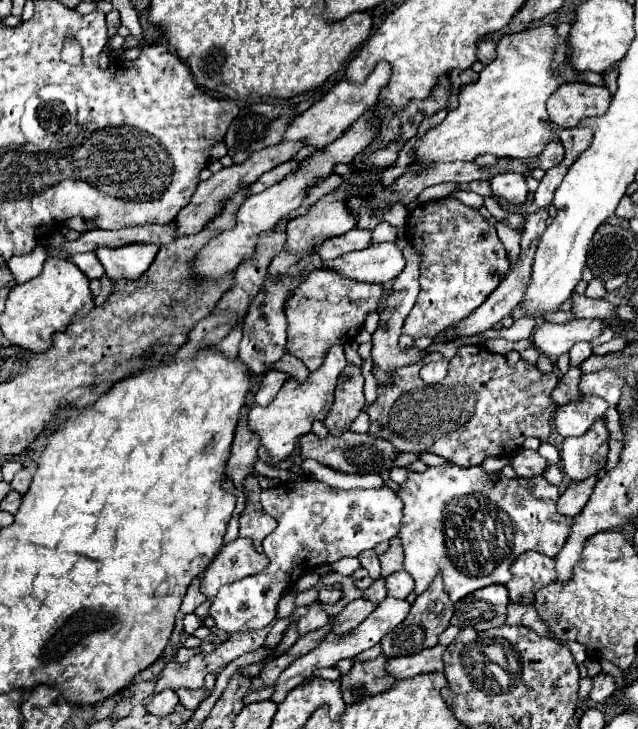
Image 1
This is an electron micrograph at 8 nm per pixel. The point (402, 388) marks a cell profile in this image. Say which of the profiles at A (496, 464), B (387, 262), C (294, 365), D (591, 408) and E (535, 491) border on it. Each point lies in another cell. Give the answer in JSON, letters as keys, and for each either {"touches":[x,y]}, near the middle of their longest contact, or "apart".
{"A":{"touches":[495,456]},"B":"apart","C":"apart","D":{"touches":[552,418]},"E":{"touches":[464,467]}}

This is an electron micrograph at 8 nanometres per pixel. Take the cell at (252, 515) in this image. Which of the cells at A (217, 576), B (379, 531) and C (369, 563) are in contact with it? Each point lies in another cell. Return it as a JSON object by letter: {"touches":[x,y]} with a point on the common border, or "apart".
{"A":{"touches":[252,542]},"B":{"touches":[267,515]},"C":"apart"}

